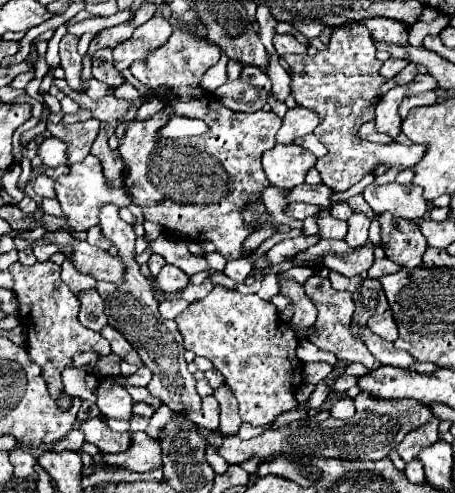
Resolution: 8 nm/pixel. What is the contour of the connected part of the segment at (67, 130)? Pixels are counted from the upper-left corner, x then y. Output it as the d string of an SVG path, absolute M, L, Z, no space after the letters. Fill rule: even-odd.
M89 118L89 120L77 122L77 124L49 124L47 128L49 128L51 136L57 136L67 142L69 166L71 166L75 162L81 162L89 154L91 144L99 132L99 120Z

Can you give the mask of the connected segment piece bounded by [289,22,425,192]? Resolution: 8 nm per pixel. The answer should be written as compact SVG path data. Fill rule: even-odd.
M345 22L333 30L331 42L325 50L315 56L293 56L291 70L291 94L299 106L315 110L321 118L315 128L315 136L329 148L327 156L319 158L317 168L321 180L327 180L327 186L333 192L343 192L357 184L365 174L369 174L379 162L387 166L413 166L423 154L425 146L403 146L403 144L373 144L359 138L359 128L373 120L375 106L381 96L381 86L389 82L379 74L381 62L375 56L375 40L367 26L361 22Z

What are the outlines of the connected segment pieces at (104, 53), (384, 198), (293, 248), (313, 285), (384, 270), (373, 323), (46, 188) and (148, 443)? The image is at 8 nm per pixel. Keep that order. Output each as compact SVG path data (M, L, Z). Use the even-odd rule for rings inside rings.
M101 48L93 54L93 78L105 82L107 86L121 86L125 80L113 66L113 48Z
M369 184L363 192L363 198L367 200L375 216L389 212L395 218L421 220L429 210L429 204L421 196L421 188L415 184Z
M299 236L293 240L283 240L267 252L267 262L269 264L281 264L285 260L291 260L297 252L313 246L317 240L319 240L319 236Z
M313 274L303 284L303 290L307 292L309 300L317 306L317 312L319 312L317 324L315 324L315 334L309 336L309 342L313 342L321 350L327 350L327 352L335 354L339 360L345 360L345 362L361 362L369 370L379 368L381 364L371 356L371 352L367 350L367 346L359 338L353 338L353 334L349 330L349 322L351 322L351 316L355 312L355 302L351 298L351 292L337 292L337 290L333 290L329 279L321 278L317 274Z
M387 258L375 260L375 264L373 264L371 270L369 270L369 278L381 278L381 276L385 276L385 274L395 274L395 272L399 272L401 268L403 268L403 266L395 264L395 262L387 260Z
M387 310L381 316L381 320L379 320L379 316L373 316L369 320L369 328L371 328L371 332L375 332L381 338L385 338L387 342L395 342L399 338L399 330L397 330L397 324L395 324L395 320L391 316L391 310Z
M43 174L43 176L37 176L37 180L35 180L35 186L33 186L33 190L35 190L35 194L37 196L41 196L41 198L55 198L55 188L53 188L53 178L49 178L47 174Z
M133 432L131 448L121 454L103 454L103 460L111 466L127 468L131 472L149 472L163 468L161 442L149 438L145 432Z

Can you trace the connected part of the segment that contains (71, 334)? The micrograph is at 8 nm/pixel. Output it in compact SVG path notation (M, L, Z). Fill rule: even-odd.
M15 262L11 266L11 274L15 278L13 292L19 302L19 318L27 328L27 354L31 356L31 360L35 360L35 364L41 366L49 394L57 400L61 408L69 408L69 404L59 398L63 390L61 370L65 366L71 366L71 356L77 352L93 350L99 356L109 354L109 344L99 332L91 332L89 328L79 324L79 298L69 290L67 284L61 282L61 268L55 262L35 262L33 266L23 266L21 262Z

